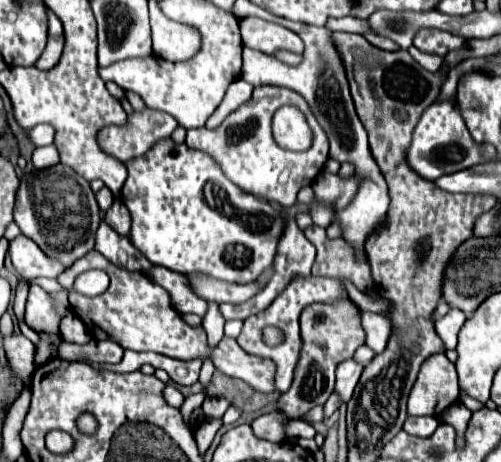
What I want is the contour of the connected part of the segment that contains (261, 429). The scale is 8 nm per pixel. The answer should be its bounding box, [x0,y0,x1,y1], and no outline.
[252,412,286,442]

